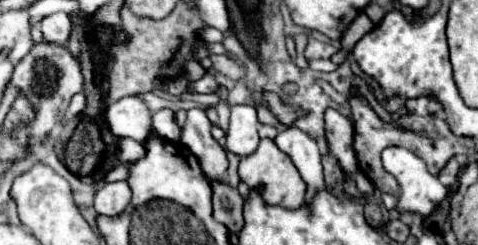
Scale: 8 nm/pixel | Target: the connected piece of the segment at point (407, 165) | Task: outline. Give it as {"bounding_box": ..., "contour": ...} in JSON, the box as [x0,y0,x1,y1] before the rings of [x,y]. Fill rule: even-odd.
{"bounding_box":[382,147,448,217],"contour":[[[386,147],[382,163],[400,185],[398,211],[412,211],[428,217],[448,195],[448,189],[428,173],[426,163],[404,147]]]}

